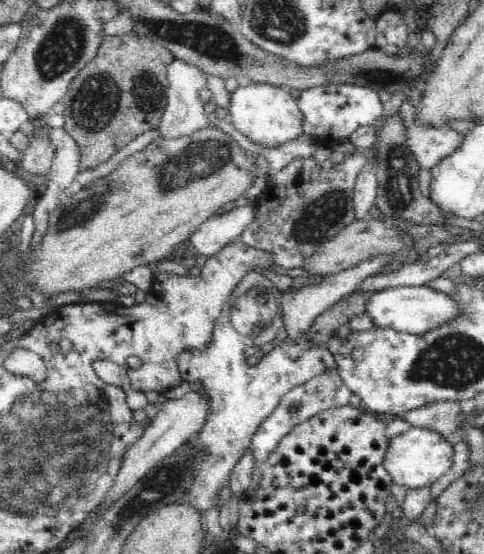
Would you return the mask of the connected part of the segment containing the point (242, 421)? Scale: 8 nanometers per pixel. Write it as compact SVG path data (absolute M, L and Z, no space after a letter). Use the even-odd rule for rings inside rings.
M250 272L243 277L241 284L228 297L221 315L213 324L213 335L205 349L186 349L186 352L183 350L176 357L181 378L188 384L199 381L201 383L199 393L208 399L210 405L210 412L203 427L200 427L200 430L185 443L190 445L194 451L194 460L192 461L194 478L192 486L185 490L181 499L177 501L186 503L202 513L208 509L219 507L228 498L230 475L233 468L247 453L253 434L259 429L261 423L273 413L281 398L291 389L304 385L322 374L336 373L336 369L338 369L335 356L329 351L328 346L317 346L315 342L309 342L305 337L296 340L281 337L284 317L281 294L282 292L267 277ZM275 338L279 338L279 340L268 353L259 354L253 361L244 357L243 351L247 347L256 347L256 345L270 342Z

